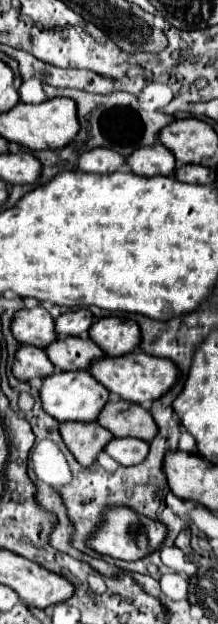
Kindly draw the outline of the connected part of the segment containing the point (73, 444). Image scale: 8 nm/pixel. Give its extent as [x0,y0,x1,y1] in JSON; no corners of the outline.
[59,421,113,467]

